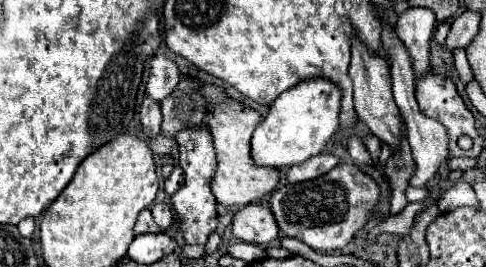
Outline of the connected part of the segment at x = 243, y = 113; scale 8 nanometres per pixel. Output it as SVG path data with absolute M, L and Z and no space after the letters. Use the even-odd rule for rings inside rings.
M205 83L201 93L203 93L203 97L207 97L207 101L213 103L213 109L205 117L205 123L213 131L213 145L217 151L217 171L215 171L213 185L211 185L217 203L221 203L227 209L241 209L249 203L261 201L263 197L271 195L279 187L279 181L281 181L279 171L277 169L261 169L251 159L251 137L253 137L253 131L257 129L257 125L263 121L261 113L239 101L233 101L231 97L227 97L223 93L223 89L219 89L215 85Z

